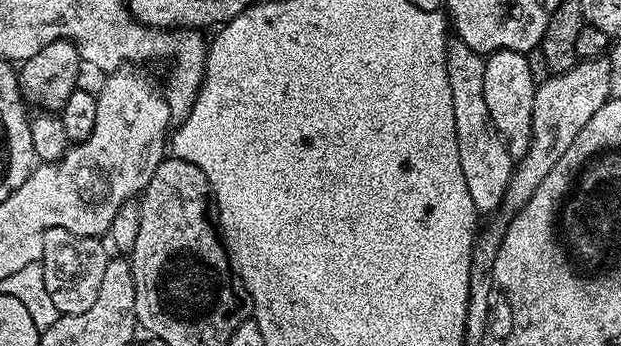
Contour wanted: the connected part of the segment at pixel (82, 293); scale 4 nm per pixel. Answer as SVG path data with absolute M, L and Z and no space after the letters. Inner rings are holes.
M52 227L43 235L40 264L44 271L44 287L48 287L48 295L52 295L52 303L56 303L59 314L88 311L96 300L100 283L104 280L104 267L108 267L111 259L111 254L106 253L107 246L100 242L97 236L74 234L63 227Z

